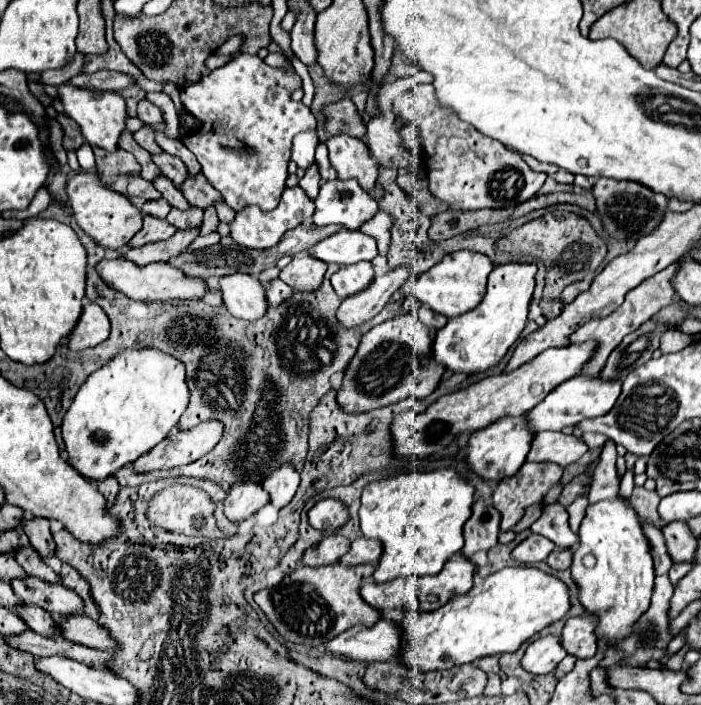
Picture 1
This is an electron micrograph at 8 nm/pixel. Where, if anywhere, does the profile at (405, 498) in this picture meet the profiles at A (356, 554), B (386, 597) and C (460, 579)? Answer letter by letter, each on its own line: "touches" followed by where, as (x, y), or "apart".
A: touches (381, 544)
B: touches (377, 581)
C: touches (444, 564)

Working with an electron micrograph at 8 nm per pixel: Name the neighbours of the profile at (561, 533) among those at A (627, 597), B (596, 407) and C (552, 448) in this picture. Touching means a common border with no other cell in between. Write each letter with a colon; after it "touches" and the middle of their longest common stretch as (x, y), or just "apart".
A: touches (578, 539)
B: apart
C: apart

